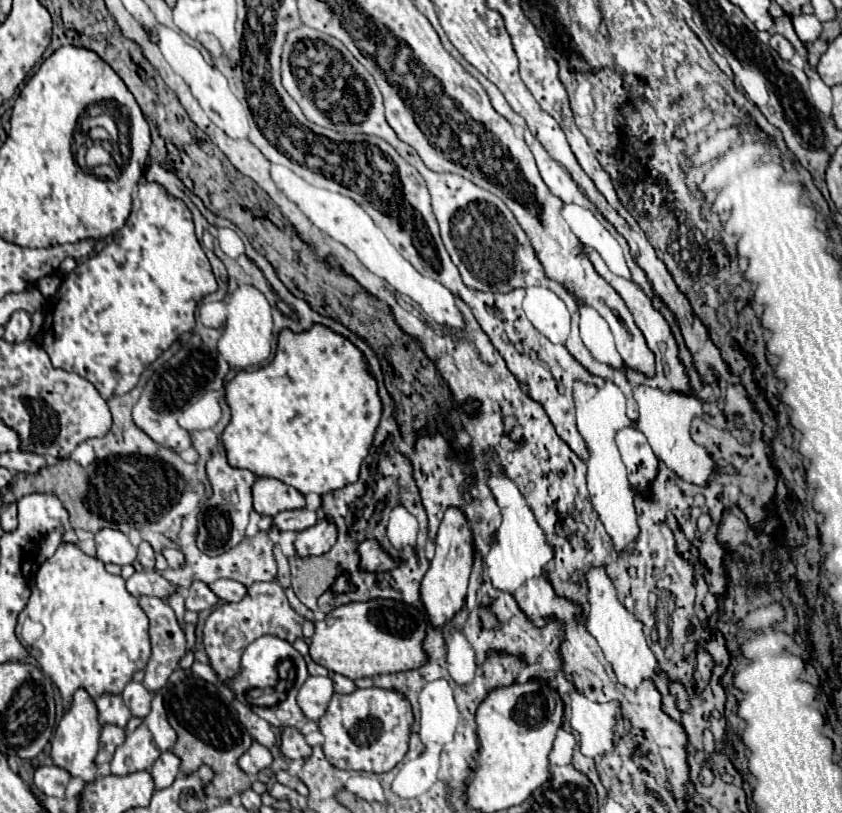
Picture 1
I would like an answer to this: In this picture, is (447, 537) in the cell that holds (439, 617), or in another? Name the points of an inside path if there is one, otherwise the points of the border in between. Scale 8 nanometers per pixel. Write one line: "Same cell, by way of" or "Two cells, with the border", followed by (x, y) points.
Same cell, by way of (436, 580)

